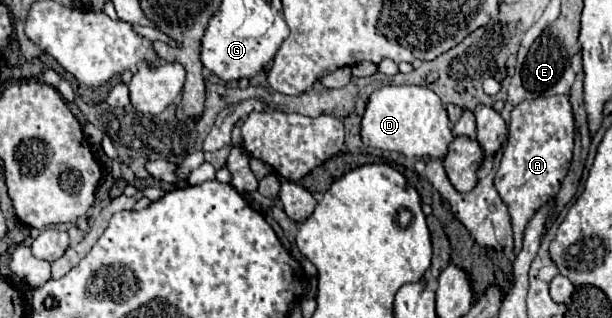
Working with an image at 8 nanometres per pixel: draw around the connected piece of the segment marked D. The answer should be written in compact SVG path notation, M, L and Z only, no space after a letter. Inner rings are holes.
M383 86L367 98L365 114L361 118L361 140L365 146L379 150L391 150L405 156L433 156L445 158L449 144L453 142L449 130L449 118L439 96L423 86Z

